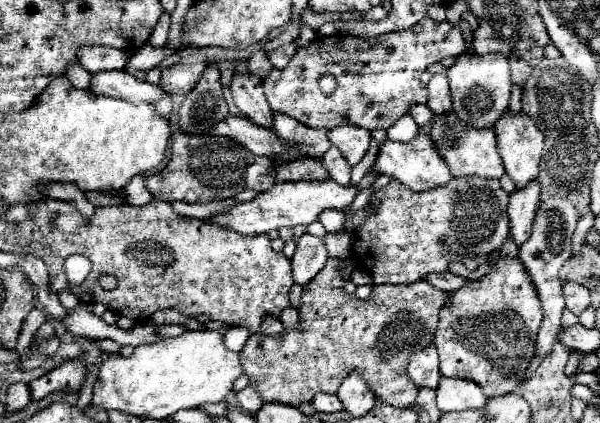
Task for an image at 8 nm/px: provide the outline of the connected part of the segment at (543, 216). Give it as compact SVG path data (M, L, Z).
M550 196L540 202L540 208L536 210L532 234L520 246L518 258L526 266L532 282L536 284L536 290L544 308L544 320L536 340L536 356L534 356L536 360L542 360L552 352L552 346L558 342L558 334L562 330L560 318L564 310L564 296L562 296L562 280L558 276L558 270L572 256L572 234L574 234L576 222L578 222L578 210L574 208L574 204L566 196Z

